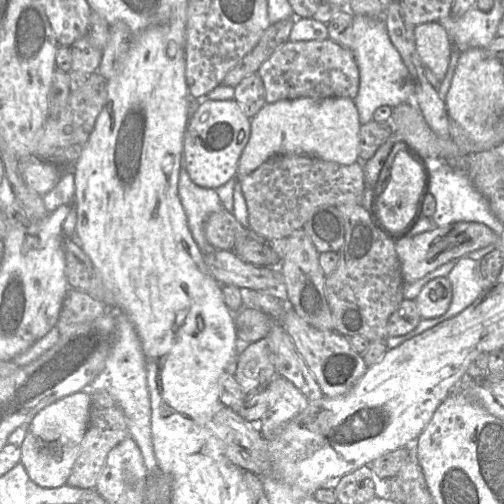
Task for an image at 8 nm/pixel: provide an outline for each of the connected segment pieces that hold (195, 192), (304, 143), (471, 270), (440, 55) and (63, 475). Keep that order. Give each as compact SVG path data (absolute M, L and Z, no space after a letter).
M182 165L178 179L178 195L187 216L189 229L203 254L217 250L205 235L207 218L223 208L216 190L196 185Z
M301 97L267 103L251 118L250 138L240 156L236 177L252 173L280 154L307 155L342 165L353 164L359 160L361 126L354 101L346 97Z
M467 257L457 259L454 268L447 276L452 286L452 300L446 313L436 318L421 319L416 328L405 335L387 337L385 340L387 350L395 348L414 336L458 315L473 304L484 292L481 286L481 277L475 273L475 266L476 261L473 259Z
M425 23L415 27L414 35L421 61L442 81L452 56L447 32L439 23Z
M80 391L46 406L31 420L20 447L20 462L35 484L43 488L57 488L66 484L81 448L91 406L92 394Z

